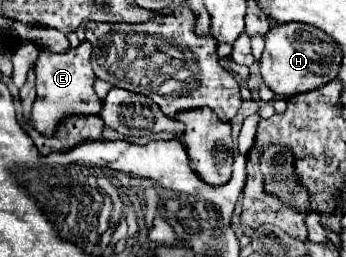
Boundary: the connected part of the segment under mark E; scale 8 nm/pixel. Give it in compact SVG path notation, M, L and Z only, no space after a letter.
M82 41L78 47L70 47L66 53L52 53L48 49L42 49L36 61L36 103L32 107L30 121L40 133L54 133L58 121L62 117L78 113L78 115L92 115L98 113L102 101L94 93L94 71L90 65L90 53L92 45L88 41Z

